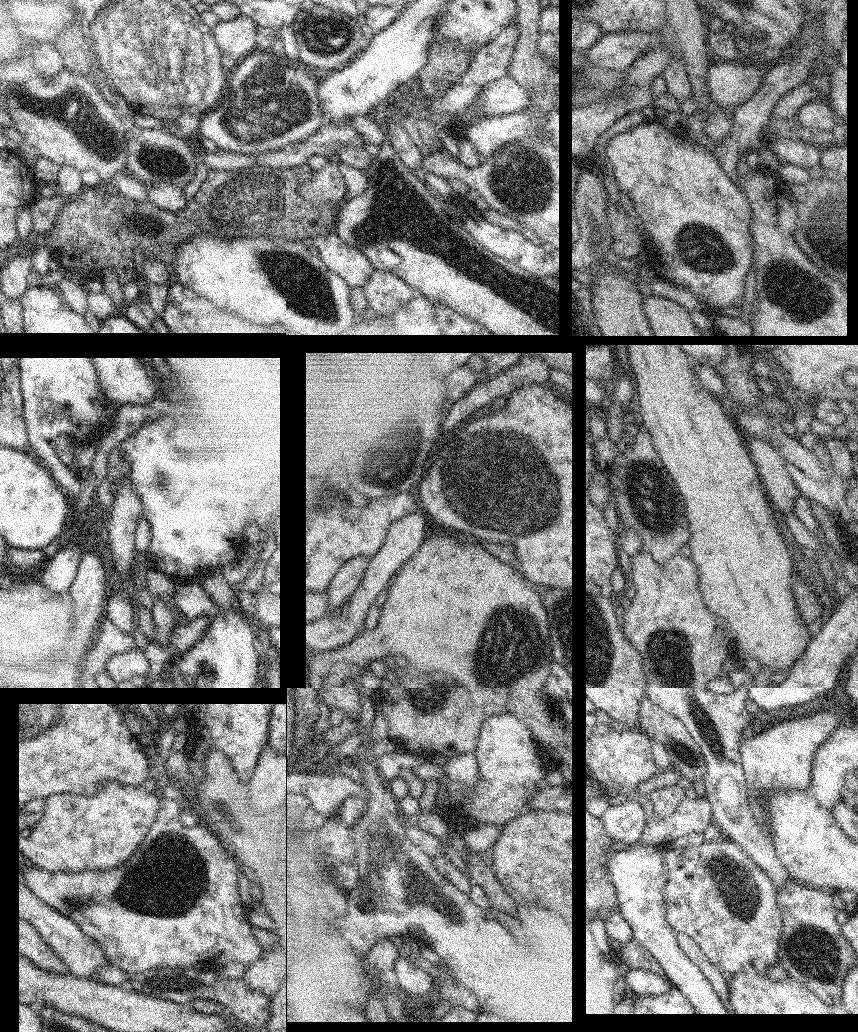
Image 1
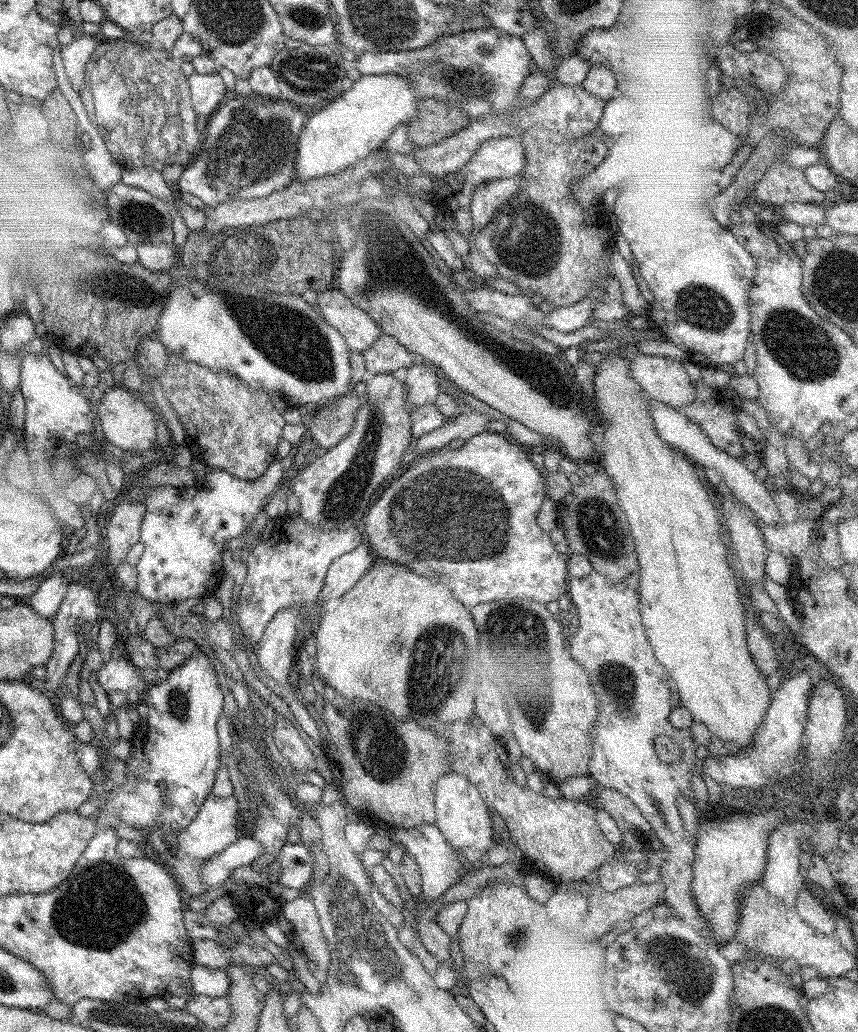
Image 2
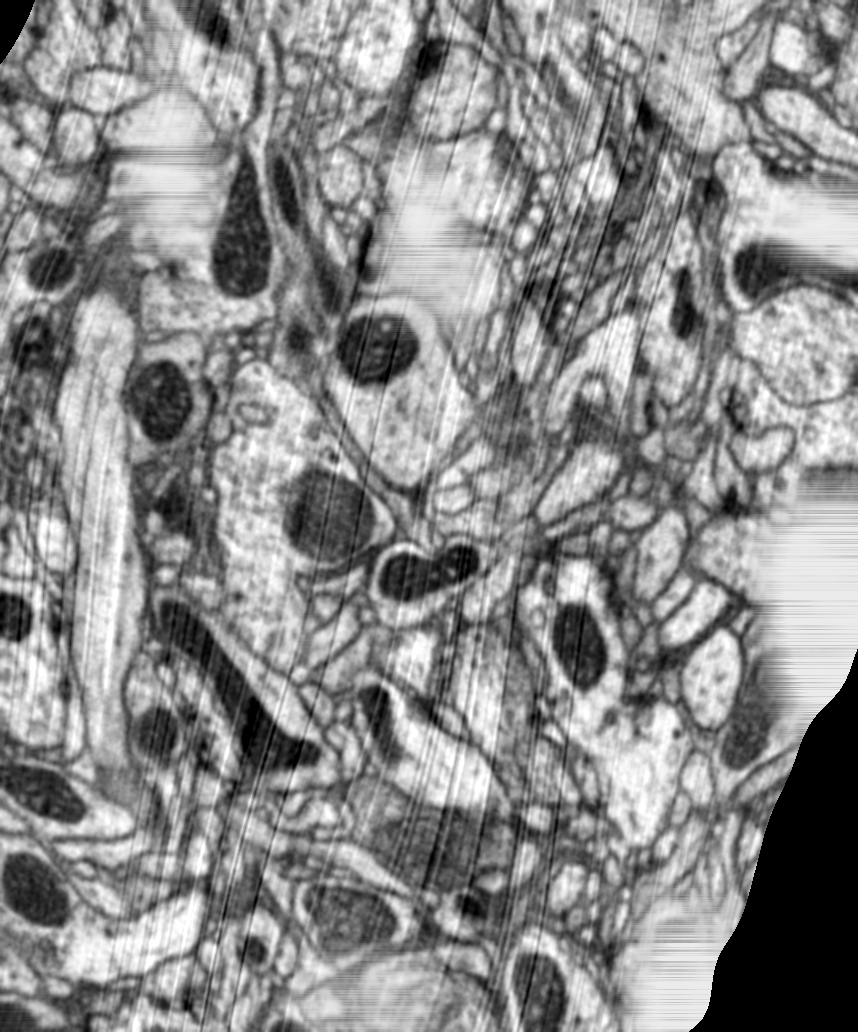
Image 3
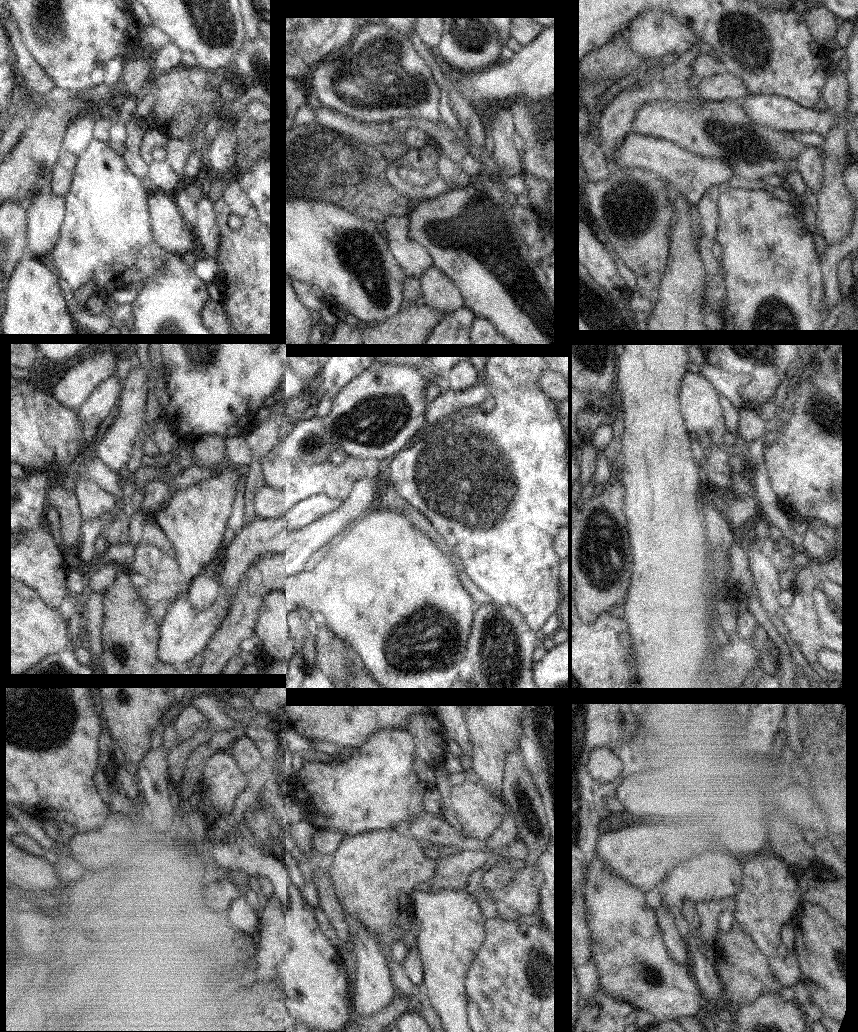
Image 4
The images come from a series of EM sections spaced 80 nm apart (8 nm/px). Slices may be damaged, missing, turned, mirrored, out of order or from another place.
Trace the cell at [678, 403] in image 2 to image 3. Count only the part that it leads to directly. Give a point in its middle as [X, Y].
[51, 535]

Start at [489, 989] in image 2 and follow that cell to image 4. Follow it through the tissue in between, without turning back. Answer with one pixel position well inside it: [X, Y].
[374, 990]

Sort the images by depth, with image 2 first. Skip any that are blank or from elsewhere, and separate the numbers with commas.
2, 1, 4, 3

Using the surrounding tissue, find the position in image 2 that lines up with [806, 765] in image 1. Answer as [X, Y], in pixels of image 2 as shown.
[763, 846]

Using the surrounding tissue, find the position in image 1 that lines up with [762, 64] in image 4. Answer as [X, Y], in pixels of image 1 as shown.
[600, 6]

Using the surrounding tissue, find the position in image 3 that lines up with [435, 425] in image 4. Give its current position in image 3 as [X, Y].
[350, 567]

